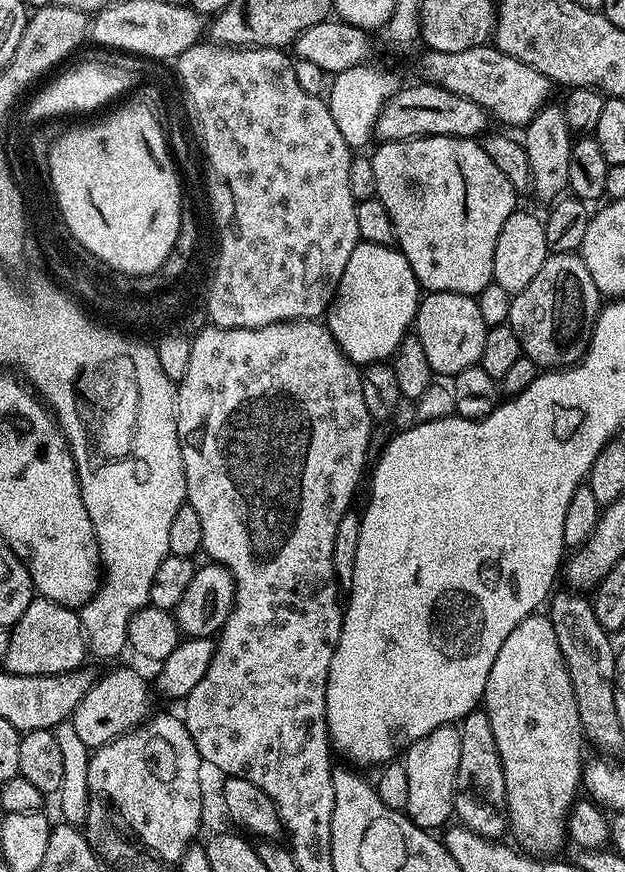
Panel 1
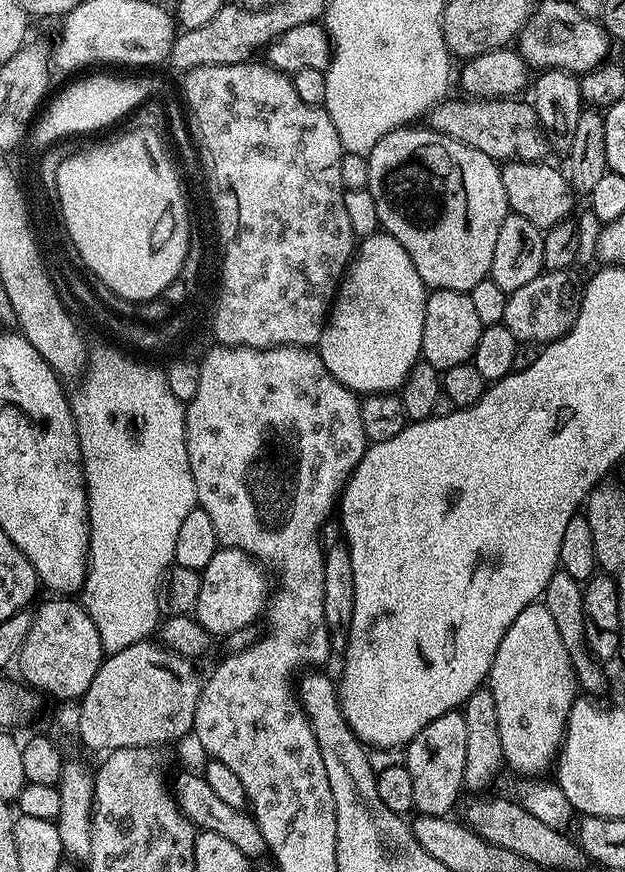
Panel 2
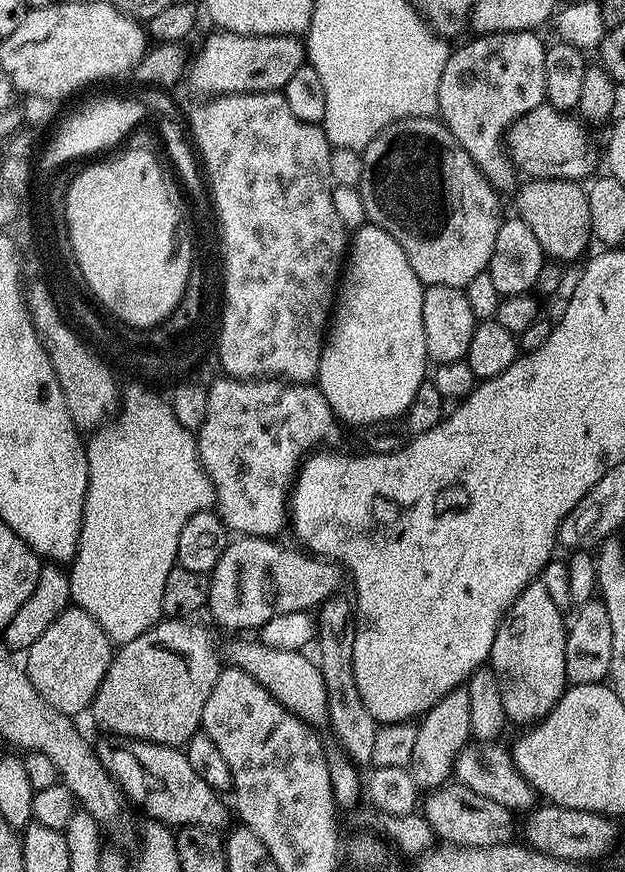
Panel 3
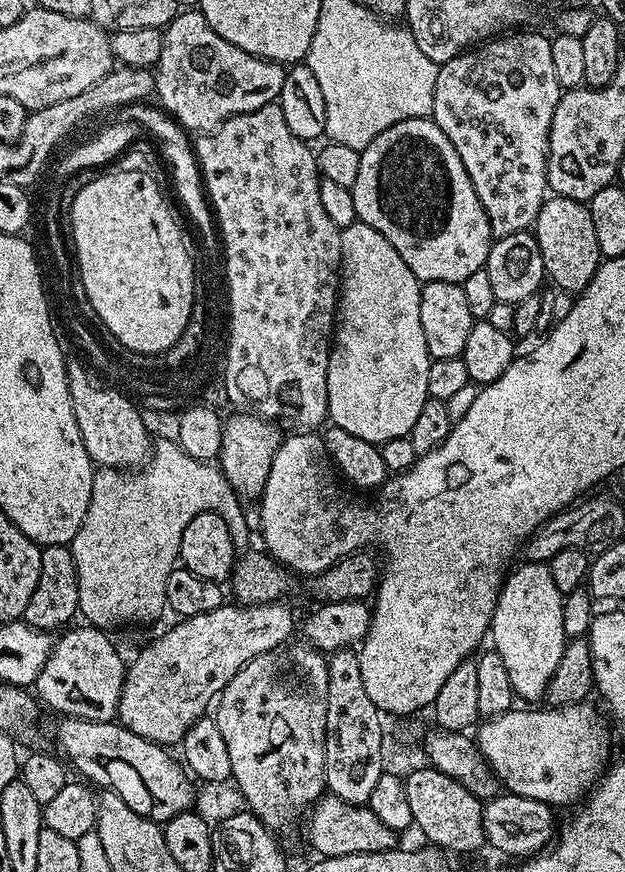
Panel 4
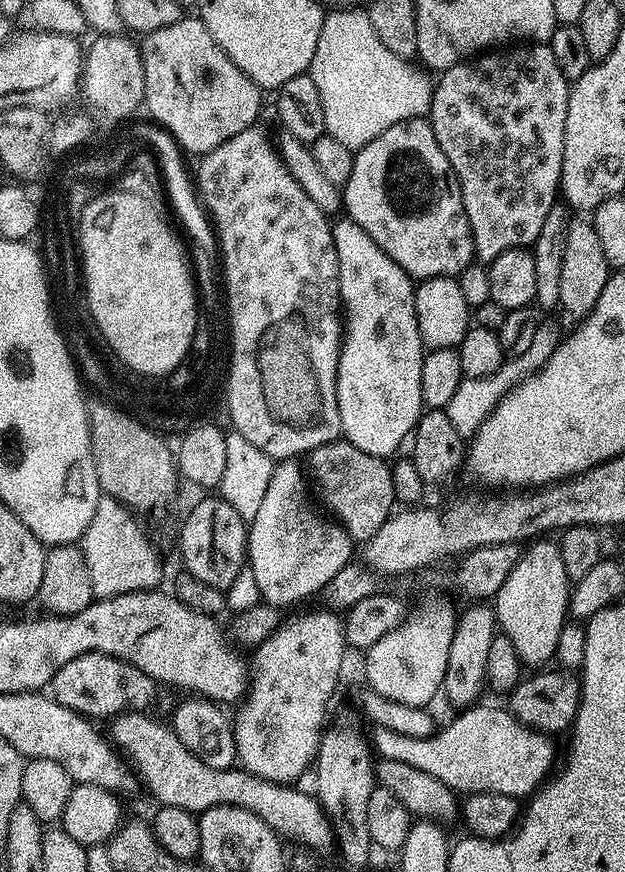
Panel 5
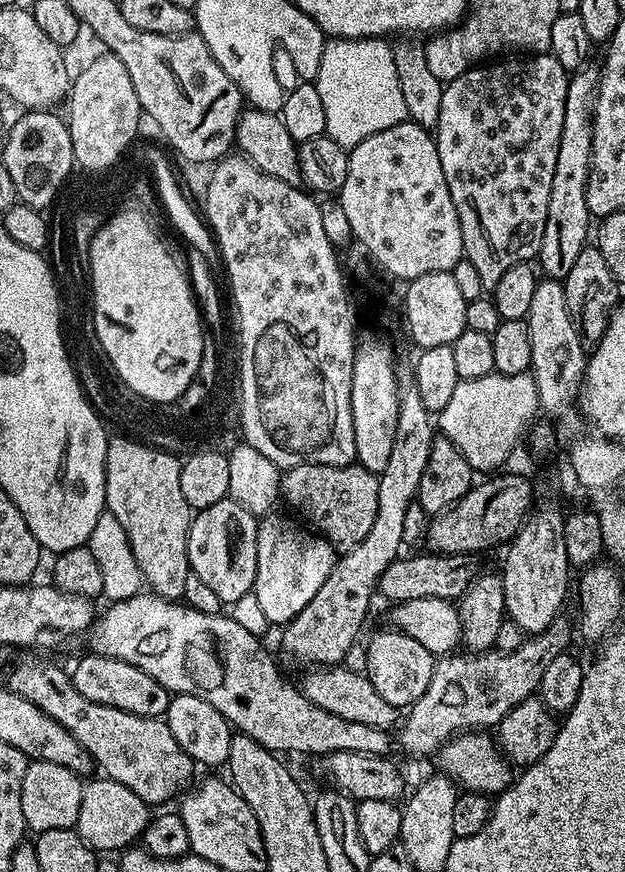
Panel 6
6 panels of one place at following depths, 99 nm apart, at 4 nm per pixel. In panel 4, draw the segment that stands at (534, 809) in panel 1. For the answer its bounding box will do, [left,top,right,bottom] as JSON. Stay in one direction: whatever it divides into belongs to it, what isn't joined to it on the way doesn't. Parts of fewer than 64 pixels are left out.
[490,562,566,702]

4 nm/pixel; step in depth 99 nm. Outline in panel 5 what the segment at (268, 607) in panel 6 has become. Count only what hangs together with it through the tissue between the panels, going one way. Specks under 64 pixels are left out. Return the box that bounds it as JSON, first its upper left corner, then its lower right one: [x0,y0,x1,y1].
[246,459,354,606]

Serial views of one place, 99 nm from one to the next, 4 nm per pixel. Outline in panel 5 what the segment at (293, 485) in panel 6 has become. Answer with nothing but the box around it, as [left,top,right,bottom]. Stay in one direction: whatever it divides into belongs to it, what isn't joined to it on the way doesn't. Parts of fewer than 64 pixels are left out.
[306,438,397,542]

